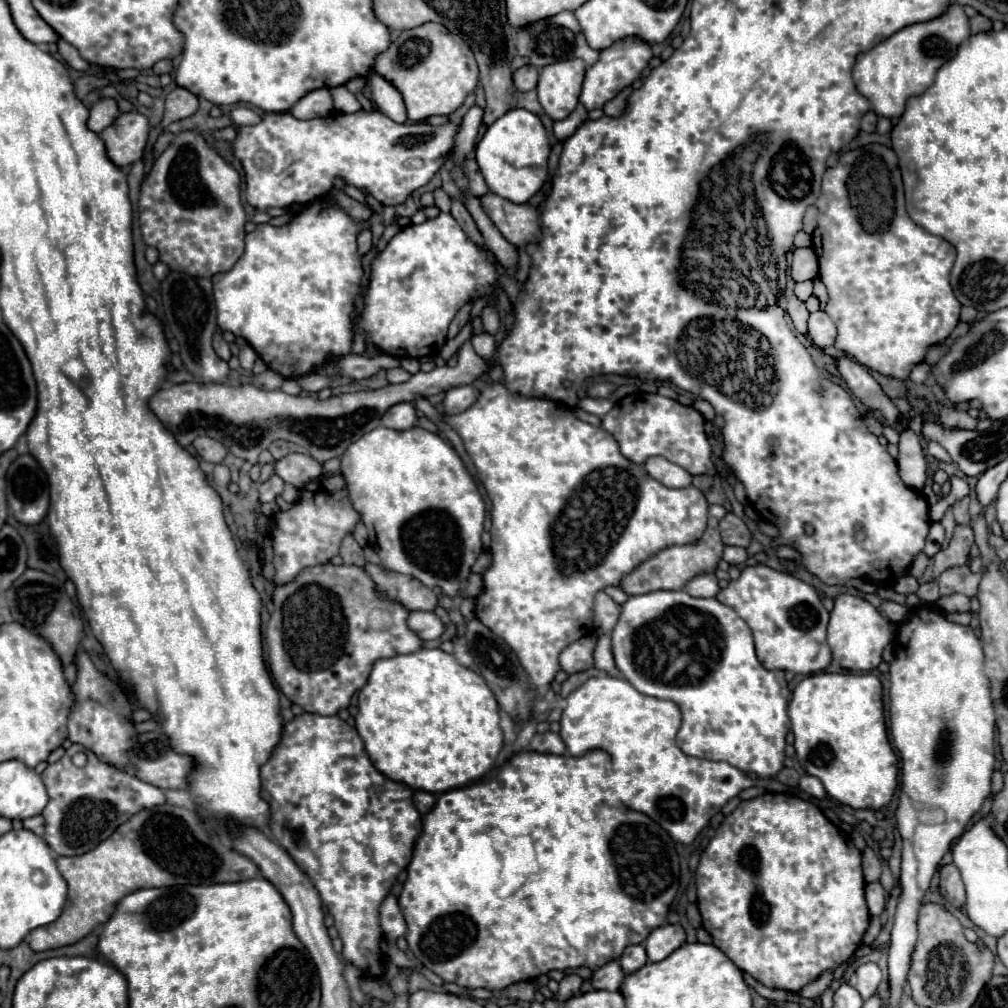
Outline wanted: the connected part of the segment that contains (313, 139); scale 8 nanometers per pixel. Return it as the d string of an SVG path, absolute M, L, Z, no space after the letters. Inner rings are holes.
M264 113L256 125L236 127L238 135L232 143L234 155L244 167L246 177L246 201L258 209L268 211L272 207L290 207L294 203L310 203L326 195L332 189L332 181L340 177L346 185L352 185L382 205L400 205L410 193L426 185L434 173L444 163L452 149L452 139L456 133L456 123L446 123L442 127L432 127L428 123L404 123L398 125L384 113L334 113L330 117L316 117L308 121L296 119L292 113Z

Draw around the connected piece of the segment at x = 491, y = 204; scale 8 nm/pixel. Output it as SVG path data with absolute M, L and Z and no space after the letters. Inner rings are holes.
M496 193L480 197L484 211L498 231L516 247L540 241L540 211L530 203L512 203Z

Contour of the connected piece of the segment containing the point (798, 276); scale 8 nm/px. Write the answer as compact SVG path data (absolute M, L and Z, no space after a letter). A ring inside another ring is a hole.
M810 247L806 249L796 249L794 251L794 259L792 259L792 267L790 267L790 277L800 283L800 281L808 281L818 273L818 261L816 255Z

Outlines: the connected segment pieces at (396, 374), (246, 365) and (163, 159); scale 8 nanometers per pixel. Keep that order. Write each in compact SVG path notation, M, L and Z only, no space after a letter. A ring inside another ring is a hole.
M396 367L396 369L386 371L386 379L388 379L388 383L406 383L410 379L410 373L404 371L402 367Z
M250 345L240 351L238 359L240 359L240 365L242 365L242 369L244 369L246 373L252 373L252 365L254 365L254 359L256 359L256 357L258 357L258 355L256 355L256 351L254 351Z
M186 131L174 137L168 149L152 165L152 171L140 189L140 227L144 241L160 251L160 261L172 271L188 271L188 275L212 279L220 271L230 271L244 253L244 225L246 213L240 203L238 171L196 133Z

